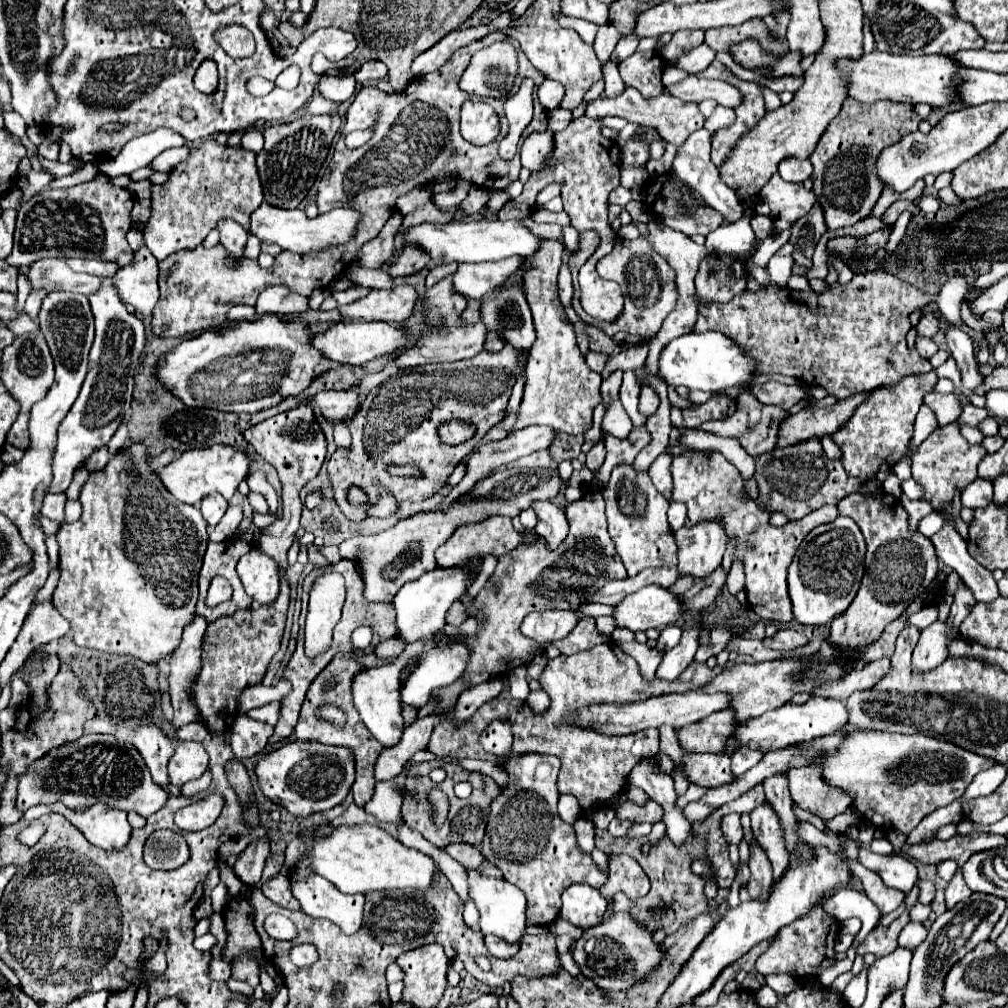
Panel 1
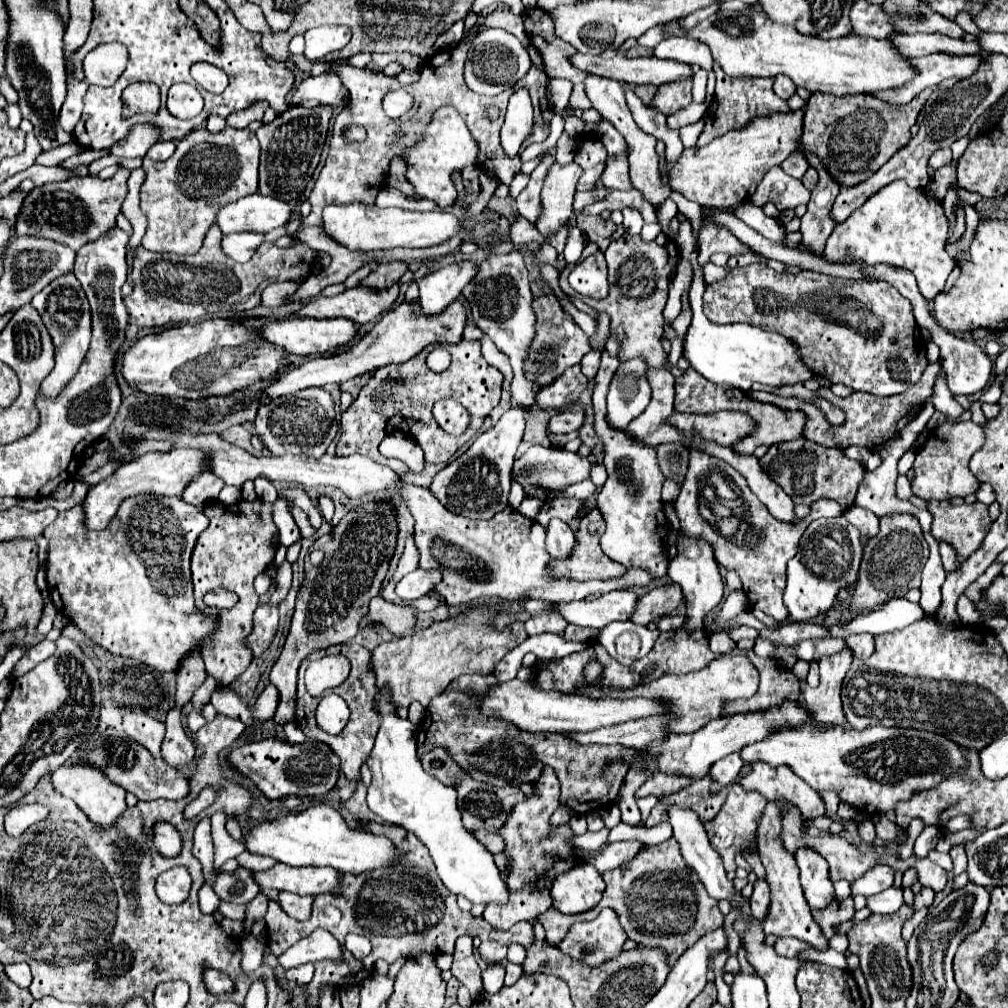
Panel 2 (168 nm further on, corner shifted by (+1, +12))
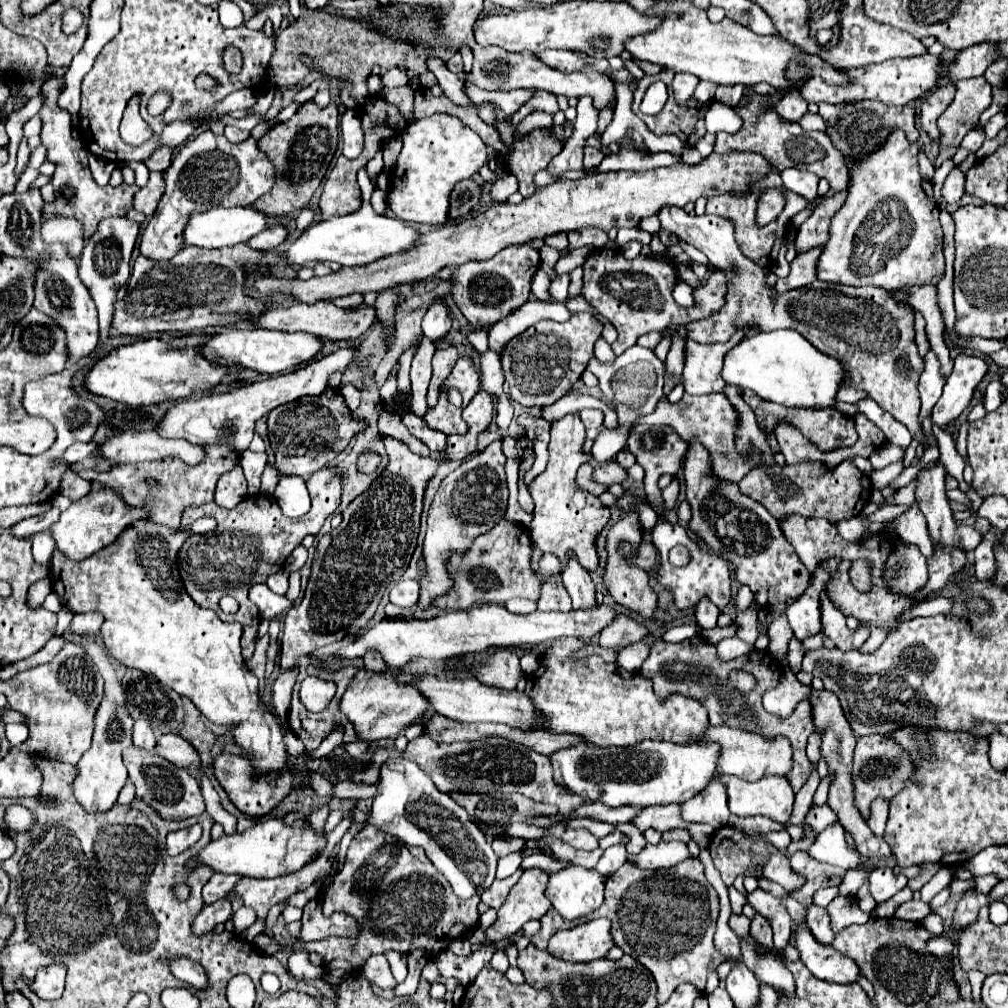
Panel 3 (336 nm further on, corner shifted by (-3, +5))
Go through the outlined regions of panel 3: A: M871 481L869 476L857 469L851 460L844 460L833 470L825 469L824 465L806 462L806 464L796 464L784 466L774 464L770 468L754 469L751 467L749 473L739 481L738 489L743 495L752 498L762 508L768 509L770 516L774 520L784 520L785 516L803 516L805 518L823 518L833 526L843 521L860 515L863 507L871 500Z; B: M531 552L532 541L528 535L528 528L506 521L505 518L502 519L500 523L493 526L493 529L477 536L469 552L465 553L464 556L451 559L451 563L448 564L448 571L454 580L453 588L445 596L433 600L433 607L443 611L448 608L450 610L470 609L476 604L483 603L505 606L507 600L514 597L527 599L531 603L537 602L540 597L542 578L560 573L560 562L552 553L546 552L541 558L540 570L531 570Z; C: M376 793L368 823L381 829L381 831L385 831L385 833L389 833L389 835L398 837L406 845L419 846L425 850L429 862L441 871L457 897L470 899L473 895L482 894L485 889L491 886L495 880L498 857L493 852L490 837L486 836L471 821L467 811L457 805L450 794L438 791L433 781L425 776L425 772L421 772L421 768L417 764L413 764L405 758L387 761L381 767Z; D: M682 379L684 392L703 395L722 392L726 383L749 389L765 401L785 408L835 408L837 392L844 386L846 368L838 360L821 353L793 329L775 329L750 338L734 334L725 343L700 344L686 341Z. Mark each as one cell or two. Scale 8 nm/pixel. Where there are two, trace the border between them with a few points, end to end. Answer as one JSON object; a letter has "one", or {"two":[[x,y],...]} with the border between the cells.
{"A":"one","B":"one","C":"one","D":{"two":[[743,337],[724,356],[720,375],[726,382]]}}

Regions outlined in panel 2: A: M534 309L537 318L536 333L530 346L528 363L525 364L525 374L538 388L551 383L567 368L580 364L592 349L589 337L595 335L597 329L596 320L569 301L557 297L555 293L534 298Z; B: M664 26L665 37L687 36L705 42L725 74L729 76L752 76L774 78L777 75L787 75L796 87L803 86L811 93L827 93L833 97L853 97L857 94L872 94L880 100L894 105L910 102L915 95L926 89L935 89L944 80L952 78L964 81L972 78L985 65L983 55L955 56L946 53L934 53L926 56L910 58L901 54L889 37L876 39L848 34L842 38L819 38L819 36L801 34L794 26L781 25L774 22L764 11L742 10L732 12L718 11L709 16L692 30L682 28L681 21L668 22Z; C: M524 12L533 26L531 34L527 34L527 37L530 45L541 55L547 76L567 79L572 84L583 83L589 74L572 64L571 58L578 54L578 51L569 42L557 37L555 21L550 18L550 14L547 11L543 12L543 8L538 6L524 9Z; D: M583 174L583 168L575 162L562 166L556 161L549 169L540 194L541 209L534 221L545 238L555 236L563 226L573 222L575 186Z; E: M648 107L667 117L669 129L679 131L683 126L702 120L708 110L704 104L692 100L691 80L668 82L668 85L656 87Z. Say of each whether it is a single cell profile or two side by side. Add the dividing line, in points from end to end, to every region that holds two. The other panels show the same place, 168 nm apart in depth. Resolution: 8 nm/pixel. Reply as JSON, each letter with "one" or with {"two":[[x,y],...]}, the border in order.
{"A":{"two":[[559,297],[558,300],[562,308],[588,337]]},"B":{"two":[[911,58],[910,62],[917,71],[911,81],[873,94]]},"C":"one","D":"one","E":{"two":[[694,101],[691,101],[667,117]]}}

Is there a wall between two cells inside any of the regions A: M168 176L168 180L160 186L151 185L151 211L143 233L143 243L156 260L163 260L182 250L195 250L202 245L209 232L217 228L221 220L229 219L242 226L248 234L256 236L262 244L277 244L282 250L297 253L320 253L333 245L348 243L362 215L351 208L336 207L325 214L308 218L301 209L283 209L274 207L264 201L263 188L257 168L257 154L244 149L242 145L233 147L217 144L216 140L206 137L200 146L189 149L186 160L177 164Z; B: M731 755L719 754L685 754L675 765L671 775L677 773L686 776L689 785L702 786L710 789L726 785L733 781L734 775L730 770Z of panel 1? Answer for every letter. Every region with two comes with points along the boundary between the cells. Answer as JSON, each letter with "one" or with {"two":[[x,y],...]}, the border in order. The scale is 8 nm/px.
{"A":{"two":[[263,200],[249,215],[247,229]]},"B":"one"}

